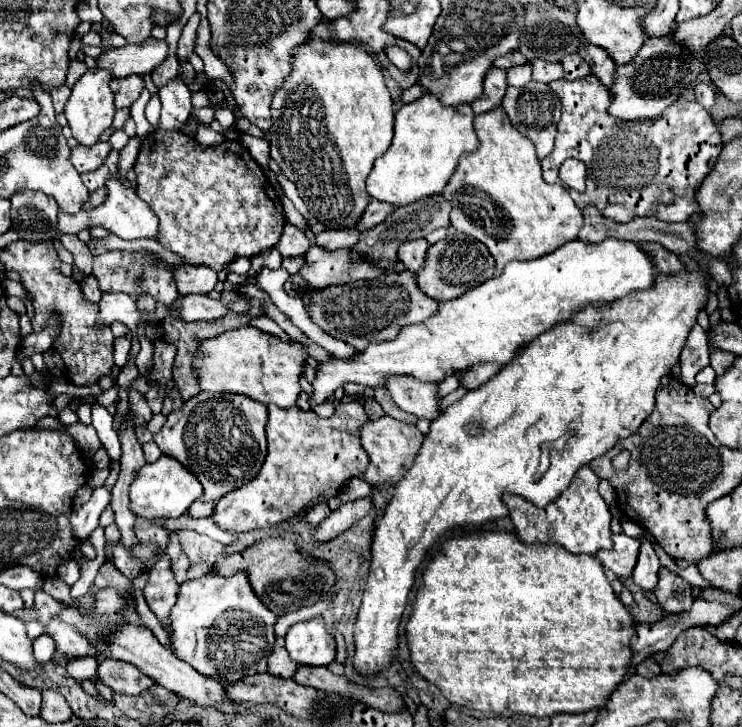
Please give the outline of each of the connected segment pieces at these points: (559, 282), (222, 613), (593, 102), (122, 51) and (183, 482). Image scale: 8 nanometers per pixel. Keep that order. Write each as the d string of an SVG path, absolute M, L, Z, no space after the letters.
M615 238L603 240L599 244L585 244L579 240L571 240L543 258L535 258L529 262L511 262L503 268L499 276L483 282L479 288L465 292L455 300L439 304L435 316L427 318L421 324L409 324L407 328L401 328L395 340L369 344L363 352L351 356L351 360L329 356L329 360L321 362L315 372L315 380L311 384L313 402L323 404L337 388L345 386L347 382L355 382L365 388L385 388L389 376L413 376L421 382L441 384L447 376L465 372L475 364L495 362L499 366L505 366L515 358L519 348L527 346L549 328L569 320L579 310L597 304L599 300L615 302L633 290L651 288L653 282L651 268L653 262L649 254L645 254L635 242Z
M243 572L231 578L205 574L197 580L183 582L179 600L171 610L171 622L173 632L169 640L173 654L203 676L219 676L235 684L241 676L267 672L267 658L275 644L273 628L277 616L251 592Z
M593 74L573 82L555 80L549 86L561 100L561 122L551 156L541 160L545 182L561 184L561 160L577 158L587 166L587 190L583 194L571 190L571 198L581 210L595 206L615 222L629 222L637 216L687 222L699 210L695 192L723 148L719 128L699 102L679 99L659 118L627 122L607 114L611 104L609 88Z
M147 38L139 44L125 44L123 48L103 50L95 60L97 68L107 68L111 78L125 78L131 74L145 74L153 72L167 58L167 44L165 40Z
M161 456L157 462L145 464L137 478L131 484L131 512L135 516L147 518L147 520L157 520L157 518L179 518L181 514L185 514L189 510L189 506L203 494L203 486L201 482L187 470L183 468L177 460L173 460L171 456Z

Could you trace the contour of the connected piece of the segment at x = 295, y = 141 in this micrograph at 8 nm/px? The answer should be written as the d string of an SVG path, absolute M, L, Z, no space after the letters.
M307 38L303 42L303 46L295 48L295 52L291 52L291 58L293 58L293 64L291 64L291 74L287 76L287 80L281 84L281 88L275 92L273 96L273 102L271 102L271 118L273 118L273 124L271 124L271 158L279 164L281 172L295 182L297 190L299 190L299 196L303 198L303 202L307 204L311 216L315 216L319 222L323 222L327 228L331 230L339 230L339 228L355 228L355 224L359 222L359 218L363 216L367 204L369 204L369 196L367 196L367 190L365 190L365 180L373 168L373 162L375 158L379 158L389 146L391 146L391 140L393 140L393 100L391 100L391 94L383 82L383 74L377 66L377 62L373 60L373 56L353 44L337 44L337 42L327 42L327 40L321 40L321 38Z

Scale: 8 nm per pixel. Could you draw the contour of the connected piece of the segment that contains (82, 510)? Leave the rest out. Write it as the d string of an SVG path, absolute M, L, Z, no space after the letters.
M99 486L93 490L93 496L83 506L75 508L71 512L71 530L75 532L77 540L87 540L91 532L99 526L99 516L105 510L105 506L111 500L111 492L105 486Z

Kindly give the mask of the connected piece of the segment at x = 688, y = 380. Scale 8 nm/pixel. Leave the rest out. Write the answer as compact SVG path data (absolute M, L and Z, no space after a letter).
M697 324L687 338L687 344L681 352L679 366L681 366L681 380L691 388L695 386L695 374L701 368L709 366L709 336Z

